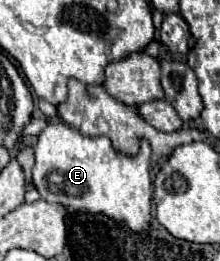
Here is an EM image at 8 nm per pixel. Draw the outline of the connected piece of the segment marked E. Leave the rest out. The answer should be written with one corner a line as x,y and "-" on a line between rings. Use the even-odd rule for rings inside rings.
51,121
39,135
35,145
35,165
33,165
33,185
41,193
41,199
49,203
61,203
69,209
89,211
89,213
103,213
111,219
127,225
133,231
145,233
149,229
151,219
151,149
147,141
141,141
141,151
137,157
129,159
111,149
111,141
107,137
85,137
71,125
63,121

